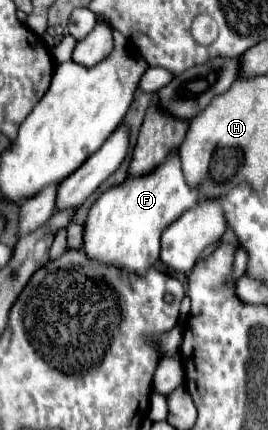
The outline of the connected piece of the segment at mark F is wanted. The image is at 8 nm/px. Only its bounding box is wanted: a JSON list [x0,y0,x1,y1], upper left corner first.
[82,148,200,274]

